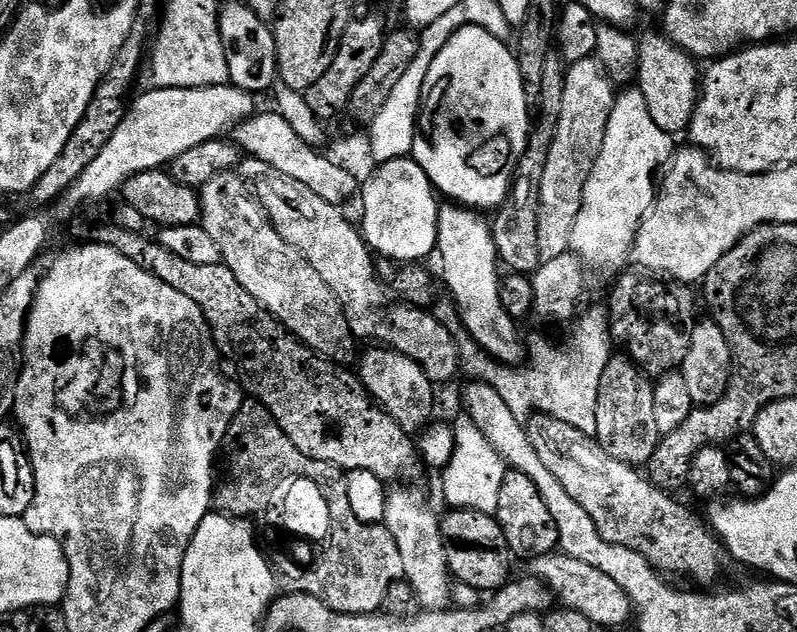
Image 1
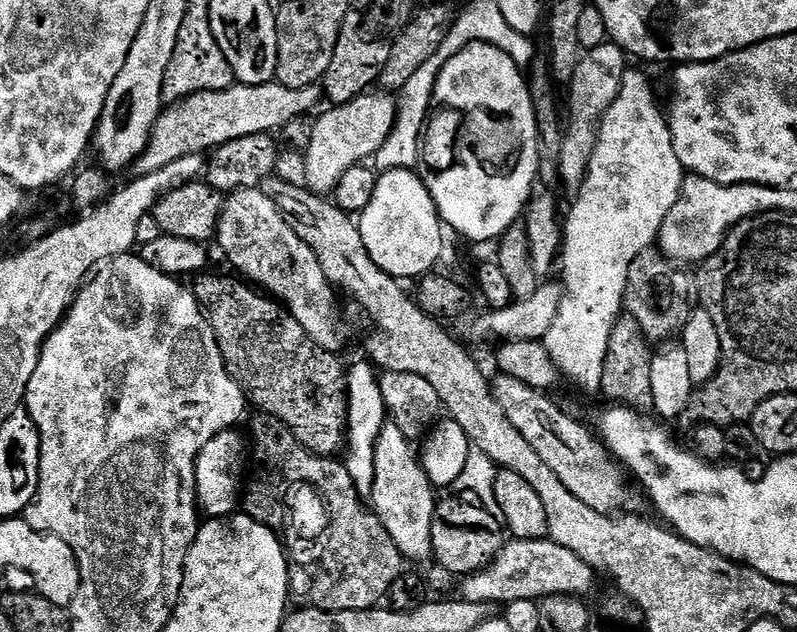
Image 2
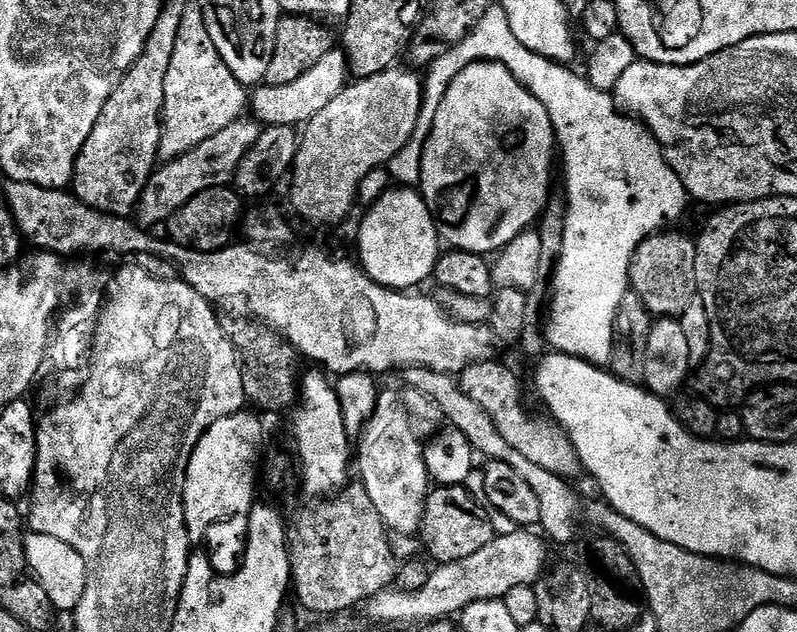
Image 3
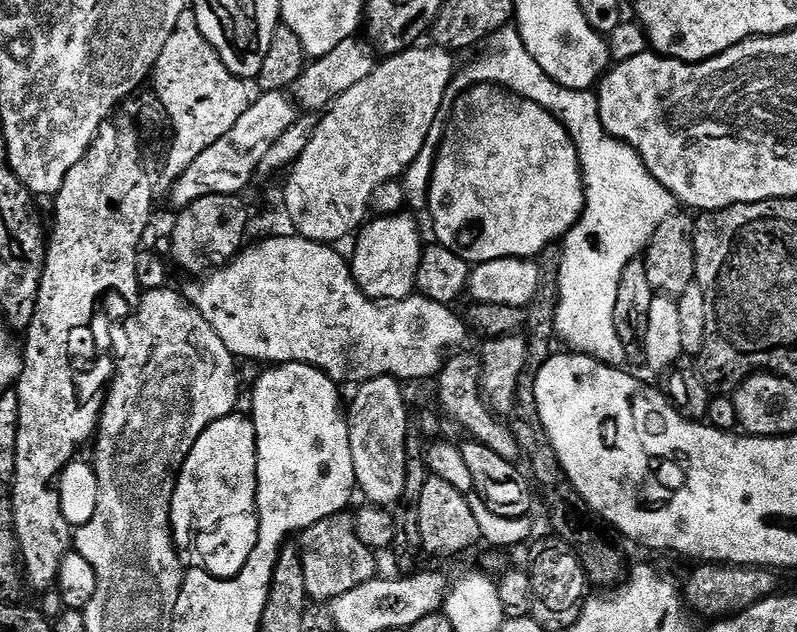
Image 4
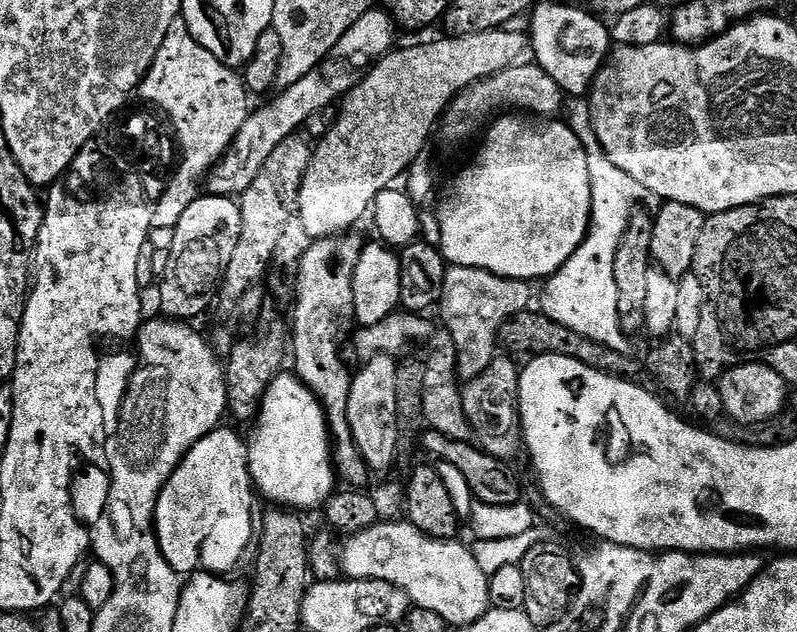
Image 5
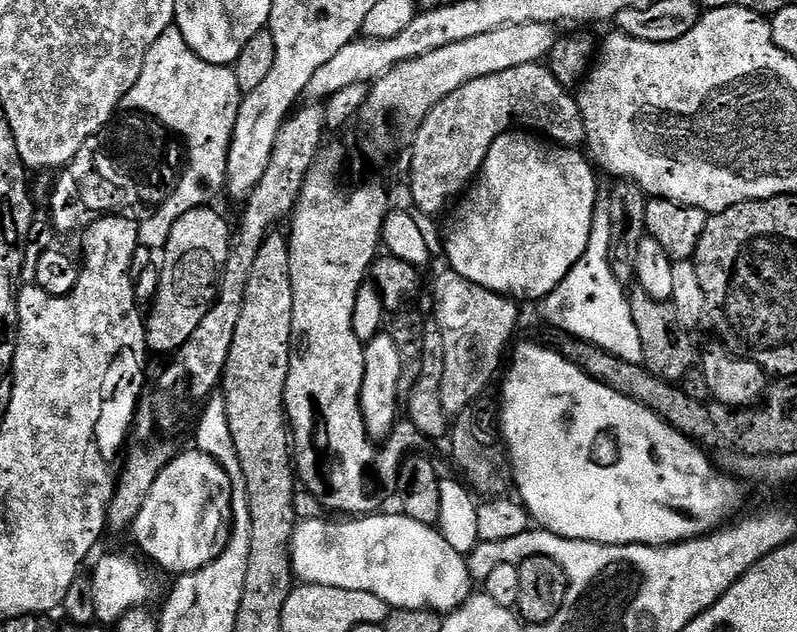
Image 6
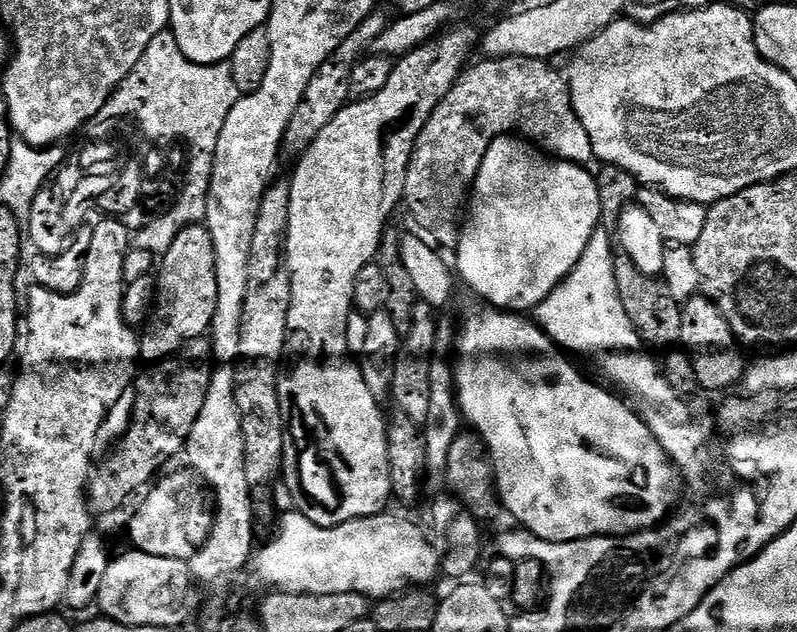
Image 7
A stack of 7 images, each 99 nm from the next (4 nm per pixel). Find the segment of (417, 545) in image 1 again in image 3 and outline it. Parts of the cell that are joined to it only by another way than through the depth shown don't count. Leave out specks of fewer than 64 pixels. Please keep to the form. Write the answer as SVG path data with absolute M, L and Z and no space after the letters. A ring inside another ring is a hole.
M381 391L374 406L373 416L366 422L358 437L360 443L360 476L366 486L366 494L370 494L370 508L375 515L382 518L385 529L389 533L401 532L415 537L420 530L424 517L424 503L430 491L430 477L424 461L424 444L410 430L410 414L404 405L404 397L398 391Z

